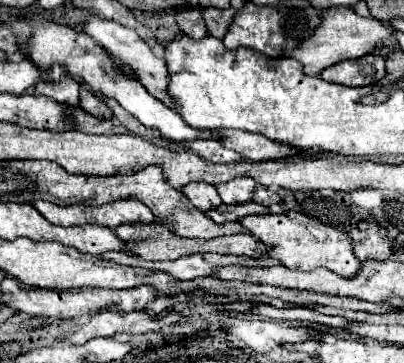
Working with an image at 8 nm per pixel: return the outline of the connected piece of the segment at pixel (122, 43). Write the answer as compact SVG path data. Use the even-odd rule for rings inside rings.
M90 16L90 18L86 18L86 24L84 24L82 32L86 32L88 36L92 36L94 42L98 42L98 44L100 44L102 48L106 48L110 54L114 54L116 58L120 58L122 62L126 62L126 64L138 74L140 82L142 82L160 102L164 102L164 104L170 106L172 110L176 108L174 98L166 92L170 80L168 80L168 68L166 68L164 58L158 58L158 56L150 50L150 46L148 46L134 30L130 30L130 28L118 24L118 22L112 22L112 20L102 20L102 18L92 18L92 16Z

